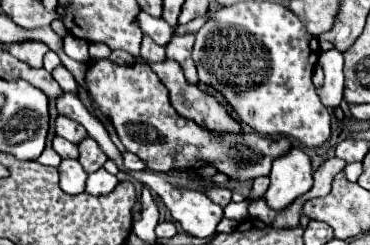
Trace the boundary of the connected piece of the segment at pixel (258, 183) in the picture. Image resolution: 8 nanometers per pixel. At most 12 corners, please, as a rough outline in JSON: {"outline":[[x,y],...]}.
{"outline":[[268,176],[253,179],[249,201],[257,201],[269,187]]}

